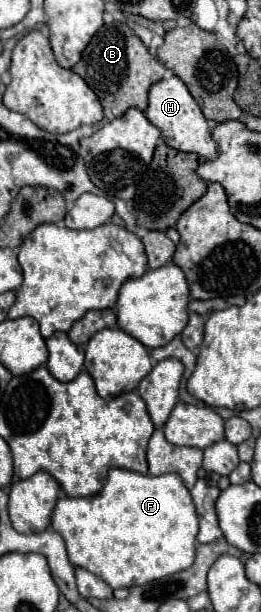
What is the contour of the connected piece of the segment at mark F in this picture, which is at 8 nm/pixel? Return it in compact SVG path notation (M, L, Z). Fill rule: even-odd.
M113 468L99 494L61 498L51 528L63 536L73 566L93 572L111 588L131 588L187 570L195 562L199 518L177 474L151 476Z

